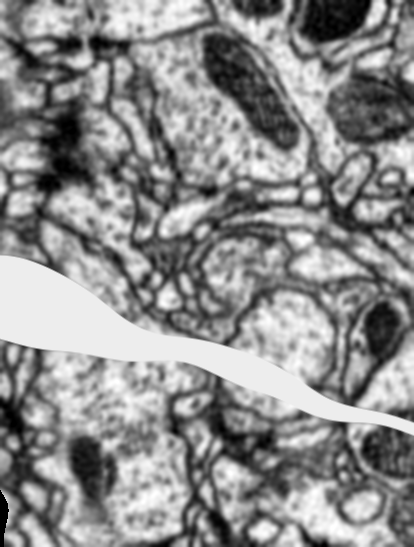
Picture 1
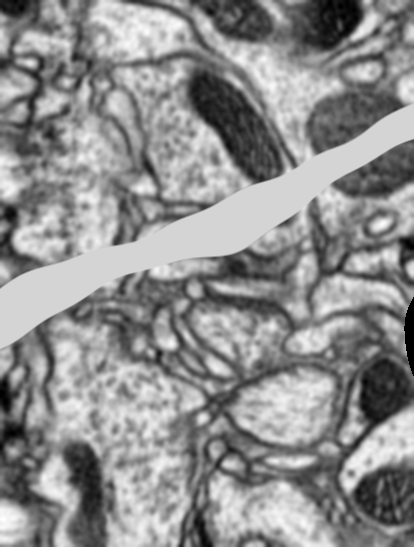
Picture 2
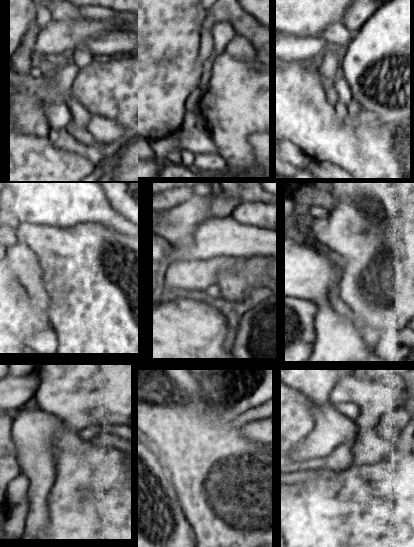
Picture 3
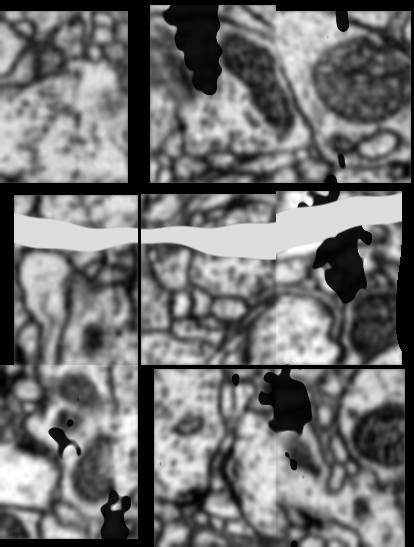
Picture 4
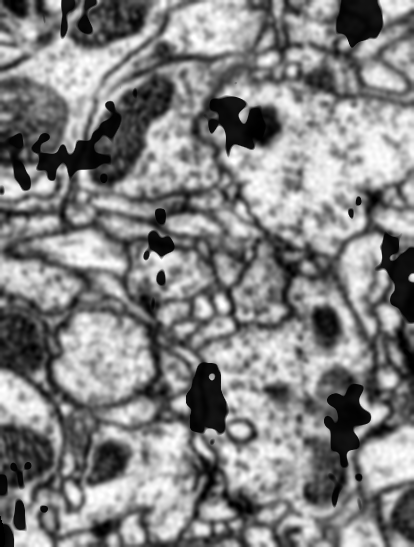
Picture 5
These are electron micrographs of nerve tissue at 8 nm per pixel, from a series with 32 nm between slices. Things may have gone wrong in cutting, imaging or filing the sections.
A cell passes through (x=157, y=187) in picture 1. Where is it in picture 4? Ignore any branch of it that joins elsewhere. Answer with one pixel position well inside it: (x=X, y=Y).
(x=184, y=168)

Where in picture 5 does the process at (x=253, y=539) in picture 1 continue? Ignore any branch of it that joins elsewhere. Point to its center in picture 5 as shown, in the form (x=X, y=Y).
(x=134, y=537)

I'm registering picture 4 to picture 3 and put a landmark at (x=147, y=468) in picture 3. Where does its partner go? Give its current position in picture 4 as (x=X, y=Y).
(x=272, y=59)

